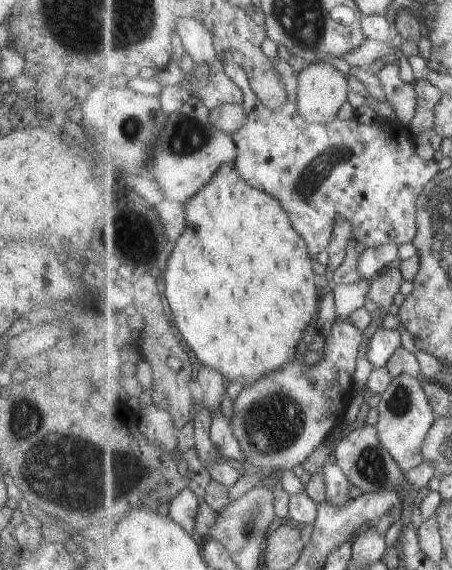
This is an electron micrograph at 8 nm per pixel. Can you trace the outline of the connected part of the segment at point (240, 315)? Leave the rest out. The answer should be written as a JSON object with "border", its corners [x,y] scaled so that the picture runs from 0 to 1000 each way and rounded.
{"border":[[[500,288],[473,312],[469,319],[460,323],[460,326],[451,326],[434,344],[425,344],[412,360],[412,368],[416,368],[416,400],[412,400],[412,407],[403,411],[398,421],[394,421],[394,428],[389,428],[387,437],[383,439],[369,463],[369,475],[367,475],[367,504],[365,504],[365,516],[376,530],[376,547],[383,553],[383,563],[387,565],[389,574],[398,581],[398,588],[418,602],[427,614],[431,614],[436,628],[445,632],[447,640],[456,639],[456,642],[469,642],[469,646],[478,646],[478,649],[491,649],[491,656],[496,656],[498,663],[511,670],[527,670],[527,667],[535,668],[538,674],[544,677],[549,674],[562,674],[562,670],[571,670],[580,660],[588,660],[593,656],[602,656],[602,653],[611,649],[619,649],[619,646],[628,646],[633,639],[646,635],[655,628],[655,621],[659,621],[659,607],[664,607],[664,600],[668,595],[675,593],[675,584],[679,582],[681,575],[695,567],[706,565],[704,551],[708,551],[708,518],[715,514],[715,504],[704,491],[706,482],[699,481],[699,470],[695,470],[695,460],[686,454],[690,449],[688,435],[684,425],[677,421],[677,416],[655,400],[653,389],[644,382],[644,374],[635,368],[628,361],[626,353],[615,351],[611,344],[588,337],[580,332],[571,332],[558,323],[549,319],[549,316],[540,316],[540,311],[531,307],[529,295],[518,288]]]}

